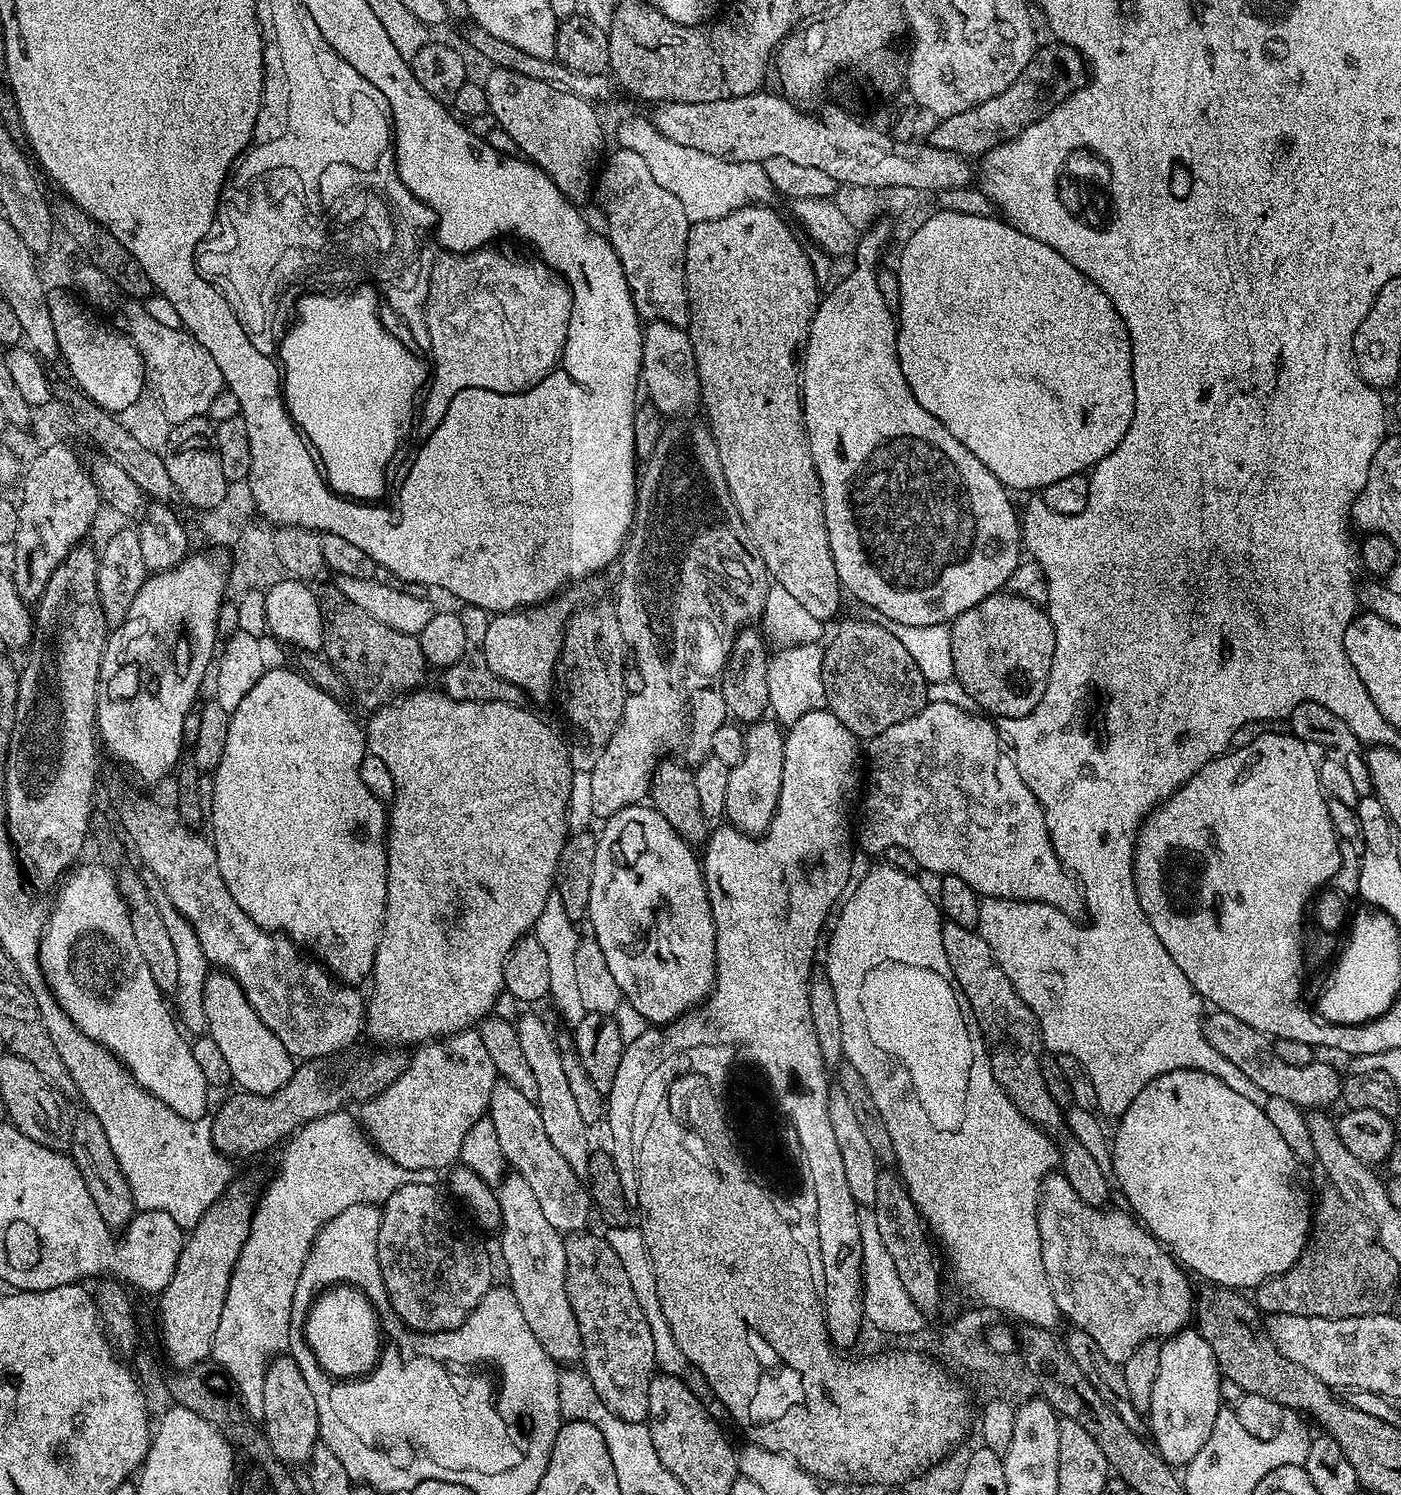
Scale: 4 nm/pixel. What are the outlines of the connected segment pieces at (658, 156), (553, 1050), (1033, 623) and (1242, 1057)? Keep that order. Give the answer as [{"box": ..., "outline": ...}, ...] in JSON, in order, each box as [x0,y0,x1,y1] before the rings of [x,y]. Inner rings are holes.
[{"box":[616,115,774,225],"outline":[[[647,115],[626,117],[616,128],[616,140],[619,147],[639,154],[658,186],[670,190],[670,194],[682,202],[689,225],[726,218],[726,214],[751,204],[768,206],[773,203],[774,191],[763,164],[725,162],[722,158],[714,158],[714,154],[702,154],[702,150],[678,146],[678,142],[670,142],[666,134],[660,133]]]},{"box":[515,1016,594,1178],"outline":[[[524,1016],[515,1021],[518,1042],[526,1057],[530,1070],[534,1070],[534,1078],[538,1082],[538,1098],[535,1103],[541,1112],[543,1127],[547,1137],[550,1138],[558,1153],[562,1154],[570,1164],[572,1171],[580,1178],[587,1177],[588,1156],[594,1151],[593,1145],[588,1145],[588,1132],[590,1126],[582,1122],[578,1105],[574,1103],[574,1093],[570,1091],[566,1073],[562,1071],[562,1058],[560,1047],[556,1045],[553,1033],[548,1033],[548,1028],[536,1016]]]},{"box":[950,590,1056,720],"outline":[[[1001,590],[987,596],[978,602],[978,606],[966,610],[951,621],[950,631],[952,675],[966,690],[969,701],[973,705],[977,704],[975,707],[981,713],[992,718],[1000,716],[1004,720],[1021,720],[1026,714],[1036,711],[1038,702],[1042,702],[1042,694],[1046,694],[1056,645],[1054,628],[1047,611],[1041,605],[1034,604],[1019,594]]]},{"box":[1204,1010,1341,1110],"outline":[[[1219,1010],[1207,1013],[1204,1021],[1204,1037],[1222,1058],[1234,1062],[1258,1090],[1269,1096],[1286,1098],[1286,1102],[1294,1102],[1302,1110],[1324,1110],[1341,1099],[1341,1073],[1336,1073],[1328,1064],[1313,1062],[1306,1066],[1286,1066],[1282,1058],[1278,1058],[1276,1045],[1269,1037],[1263,1036],[1254,1026],[1246,1026],[1246,1022],[1238,1022],[1234,1014],[1226,1014]]]}]

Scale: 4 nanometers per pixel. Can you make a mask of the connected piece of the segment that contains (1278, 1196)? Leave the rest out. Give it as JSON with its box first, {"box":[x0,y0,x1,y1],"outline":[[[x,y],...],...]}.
{"box":[1110,1070,1313,1290],"outline":[[[1174,1070],[1154,1078],[1130,1102],[1130,1106],[1118,1118],[1120,1124],[1116,1128],[1116,1137],[1110,1140],[1114,1184],[1124,1191],[1128,1199],[1127,1207],[1131,1209],[1137,1220],[1147,1228],[1189,1273],[1198,1275],[1212,1286],[1231,1288],[1233,1290],[1255,1290],[1262,1282],[1290,1270],[1294,1262],[1302,1254],[1302,1250],[1308,1241],[1308,1233],[1312,1226],[1313,1201],[1308,1201],[1308,1188],[1300,1183],[1301,1161],[1293,1157],[1290,1146],[1282,1142],[1282,1138],[1276,1135],[1276,1131],[1268,1127],[1268,1119],[1263,1107],[1247,1098],[1242,1098],[1238,1090],[1230,1090],[1222,1078],[1214,1078],[1214,1074],[1206,1074],[1202,1070]]]}

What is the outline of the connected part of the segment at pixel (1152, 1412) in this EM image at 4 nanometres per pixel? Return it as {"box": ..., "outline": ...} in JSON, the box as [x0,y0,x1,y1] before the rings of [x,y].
{"box":[1146,1330,1222,1466],"outline":[[[1185,1330],[1169,1336],[1160,1345],[1160,1357],[1158,1358],[1158,1379],[1154,1382],[1154,1398],[1150,1402],[1146,1413],[1147,1419],[1152,1424],[1151,1443],[1155,1451],[1167,1464],[1173,1466],[1186,1466],[1206,1446],[1206,1438],[1210,1438],[1210,1430],[1214,1430],[1214,1422],[1218,1418],[1222,1401],[1220,1399],[1220,1367],[1214,1358],[1214,1350],[1206,1342],[1206,1338],[1200,1336],[1199,1331]]]}

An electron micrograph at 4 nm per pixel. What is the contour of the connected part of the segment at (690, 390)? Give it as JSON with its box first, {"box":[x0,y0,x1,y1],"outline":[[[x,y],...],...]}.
{"box":[642,320,700,418],"outline":[[[652,320],[643,325],[642,388],[648,391],[647,399],[665,418],[676,418],[695,401],[700,394],[700,379],[696,373],[694,346],[684,328],[670,322]]]}

